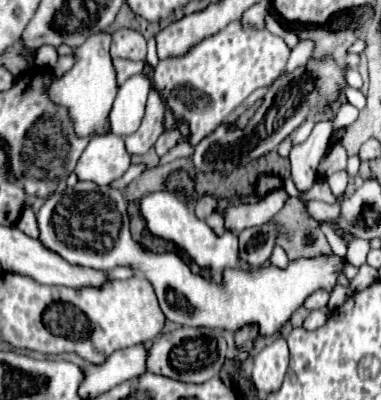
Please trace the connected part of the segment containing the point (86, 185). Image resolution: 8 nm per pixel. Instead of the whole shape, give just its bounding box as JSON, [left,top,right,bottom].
[38,182,346,340]

